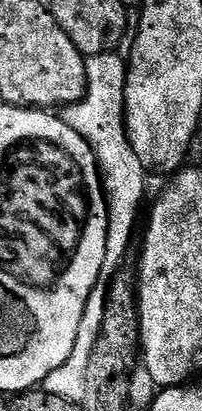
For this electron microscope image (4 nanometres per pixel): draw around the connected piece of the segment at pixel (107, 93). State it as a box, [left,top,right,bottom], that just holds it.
[60,53,148,280]

